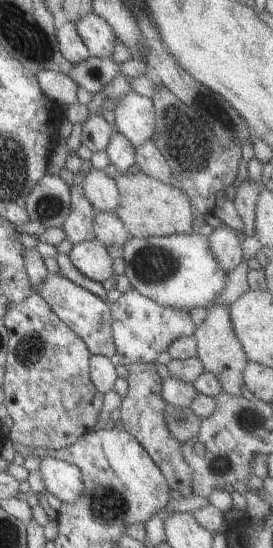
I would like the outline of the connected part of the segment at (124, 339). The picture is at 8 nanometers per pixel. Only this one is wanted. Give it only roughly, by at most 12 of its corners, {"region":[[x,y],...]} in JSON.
{"region":[[126,291],[109,304],[114,360],[155,363],[195,330],[186,311]]}

